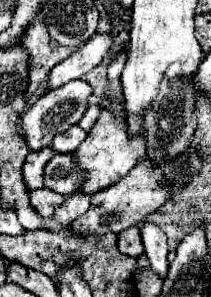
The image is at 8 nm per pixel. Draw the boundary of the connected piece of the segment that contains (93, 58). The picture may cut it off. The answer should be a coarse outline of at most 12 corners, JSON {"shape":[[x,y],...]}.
{"shape":[[95,32],[49,74],[59,88],[107,56],[113,36]]}

